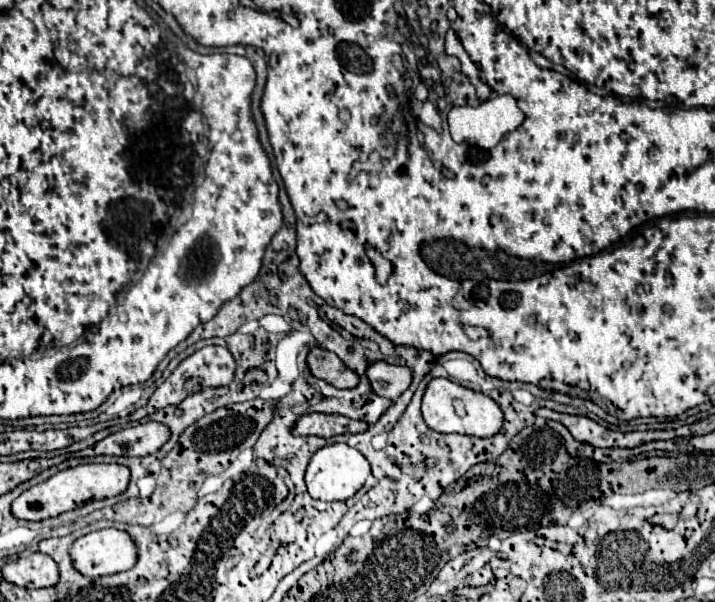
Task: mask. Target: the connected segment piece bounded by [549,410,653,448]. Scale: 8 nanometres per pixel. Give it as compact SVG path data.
M549 410L549 420L557 420L561 424L565 424L575 440L589 442L591 446L599 446L599 448L611 448L611 446L633 448L633 446L639 446L643 442L653 440L653 430L613 432L587 416L571 416L571 414L561 414L561 412Z

